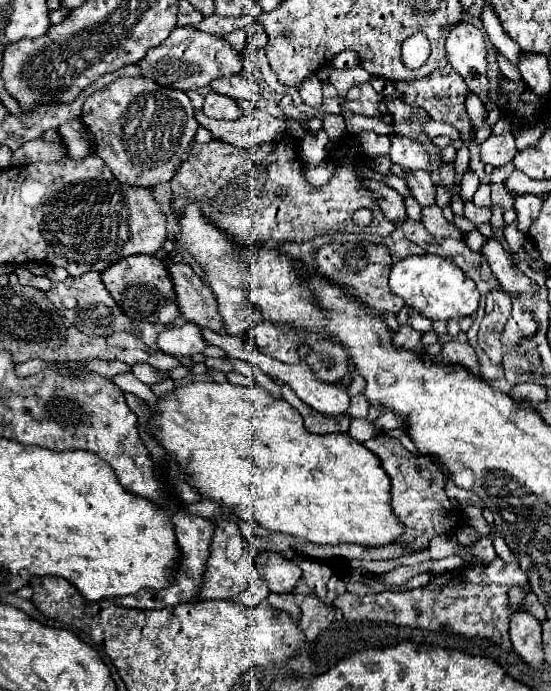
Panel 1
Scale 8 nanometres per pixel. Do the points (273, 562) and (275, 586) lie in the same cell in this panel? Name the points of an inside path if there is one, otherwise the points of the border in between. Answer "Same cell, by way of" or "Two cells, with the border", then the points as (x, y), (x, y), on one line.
Same cell, by way of (272, 574)

